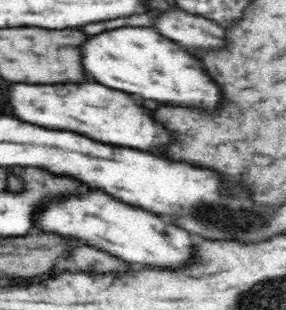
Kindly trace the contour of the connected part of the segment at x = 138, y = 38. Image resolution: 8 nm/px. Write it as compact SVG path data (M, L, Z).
M124 26L106 30L90 36L80 50L84 72L108 88L140 94L160 104L204 104L204 108L212 108L220 100L216 84L200 72L200 64L192 60L192 54L180 50L178 44L160 36L154 28Z

